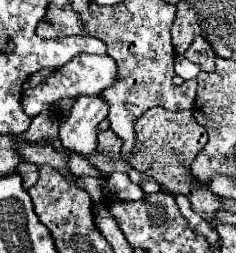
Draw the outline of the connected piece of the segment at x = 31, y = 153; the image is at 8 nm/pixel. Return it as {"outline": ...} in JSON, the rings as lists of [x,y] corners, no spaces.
{"outline":[[[19,144],[19,154],[23,154],[23,158],[35,166],[43,166],[49,164],[53,168],[57,168],[61,174],[67,176],[67,180],[71,180],[71,170],[67,168],[67,158],[65,154],[53,150],[53,146],[47,144]]]}

